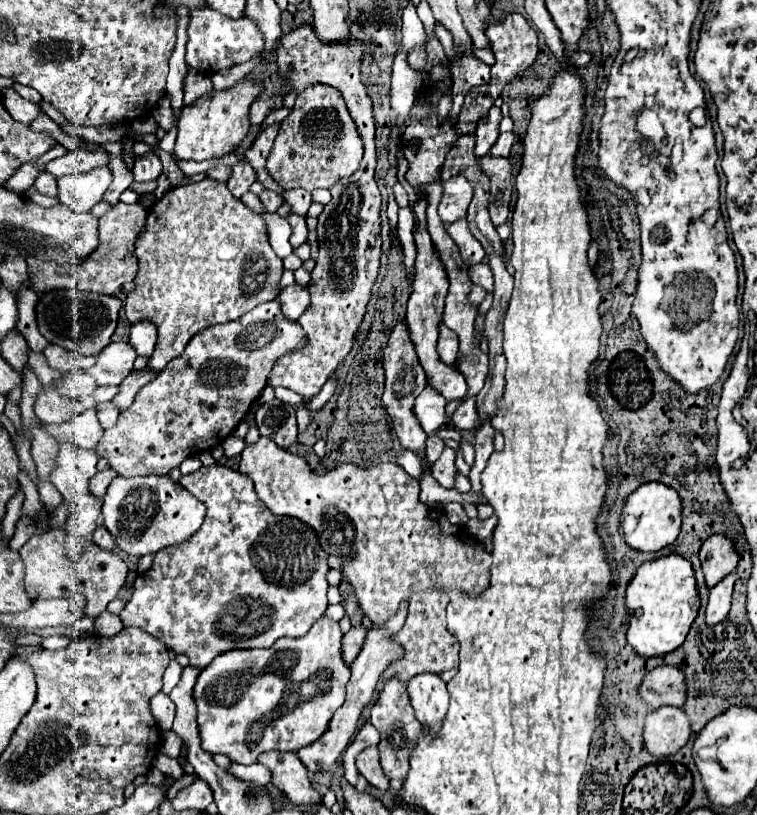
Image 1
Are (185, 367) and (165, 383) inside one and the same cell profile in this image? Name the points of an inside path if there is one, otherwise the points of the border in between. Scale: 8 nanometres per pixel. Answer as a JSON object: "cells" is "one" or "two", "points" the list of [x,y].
{"cells":"one","points":[[171,372]]}

